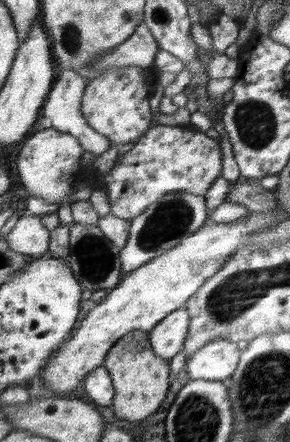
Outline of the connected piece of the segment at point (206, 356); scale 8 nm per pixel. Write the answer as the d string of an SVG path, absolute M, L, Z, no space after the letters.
M217 339L199 348L186 360L184 369L193 380L218 380L228 382L238 368L239 348L237 343Z

